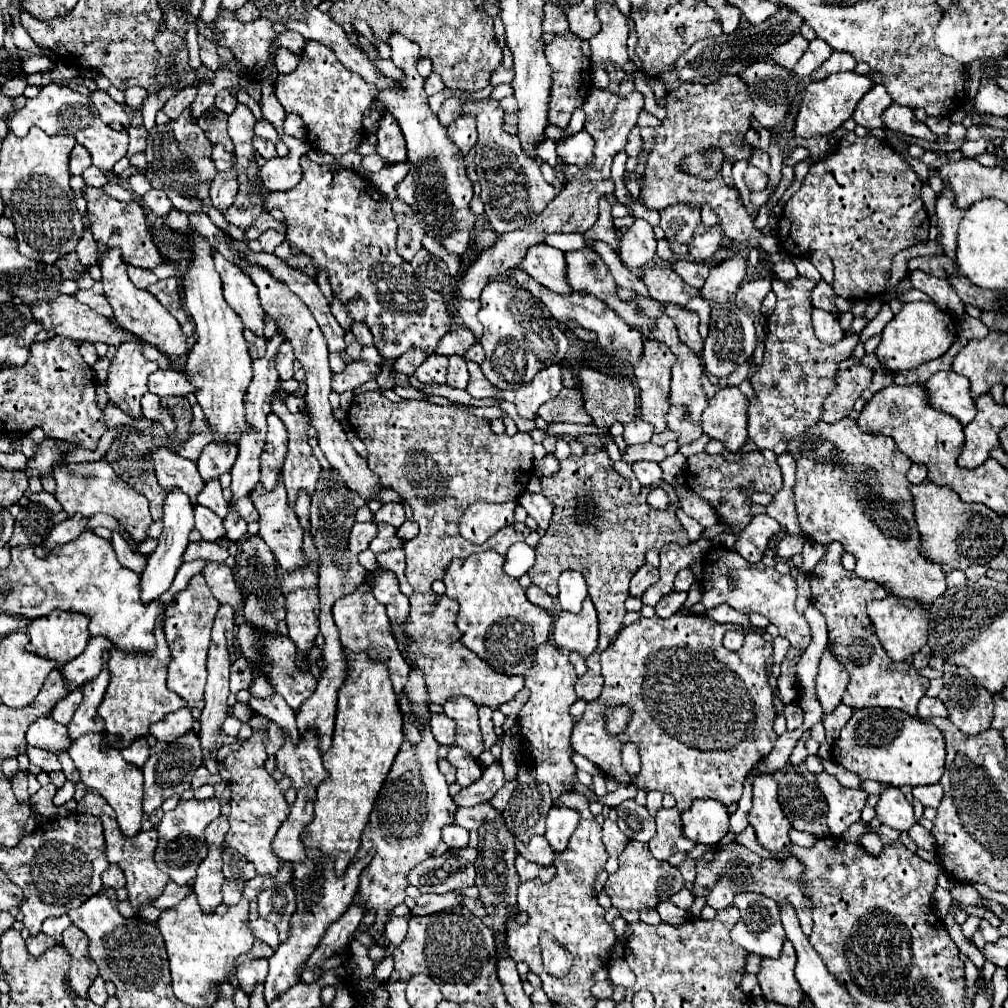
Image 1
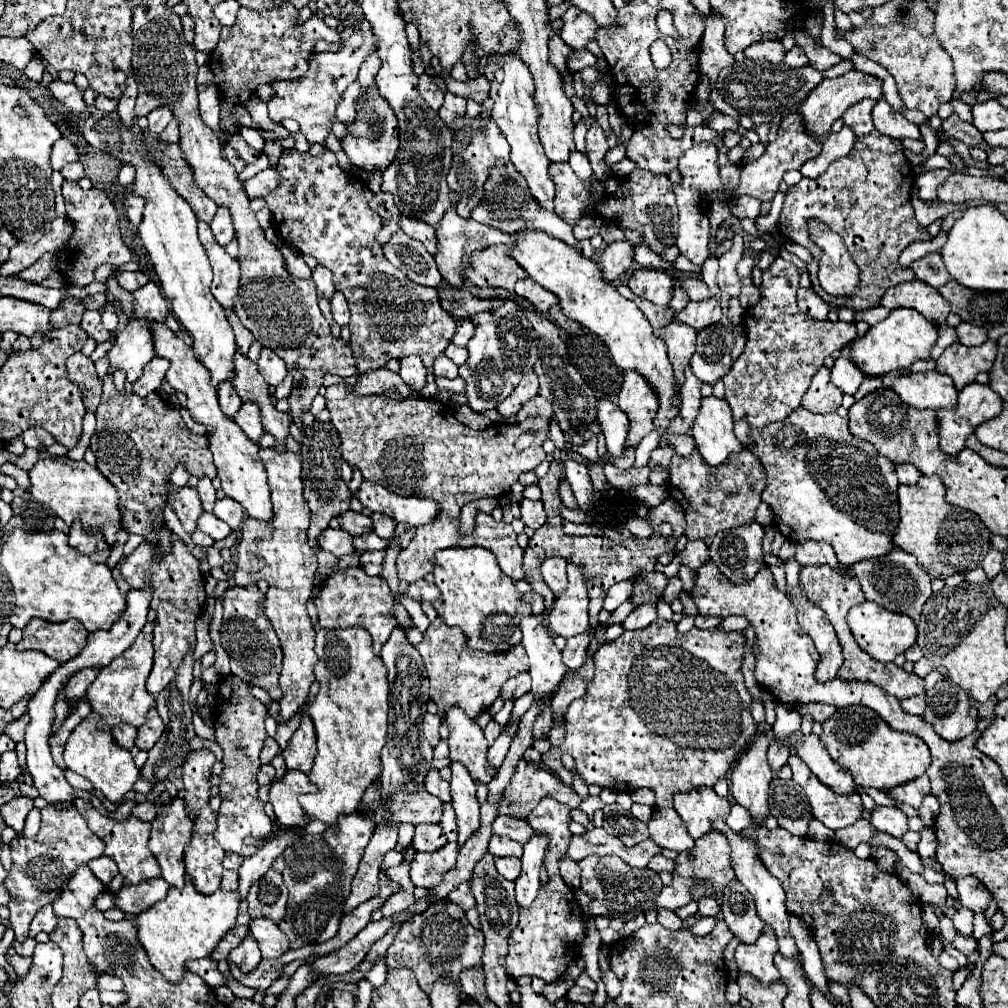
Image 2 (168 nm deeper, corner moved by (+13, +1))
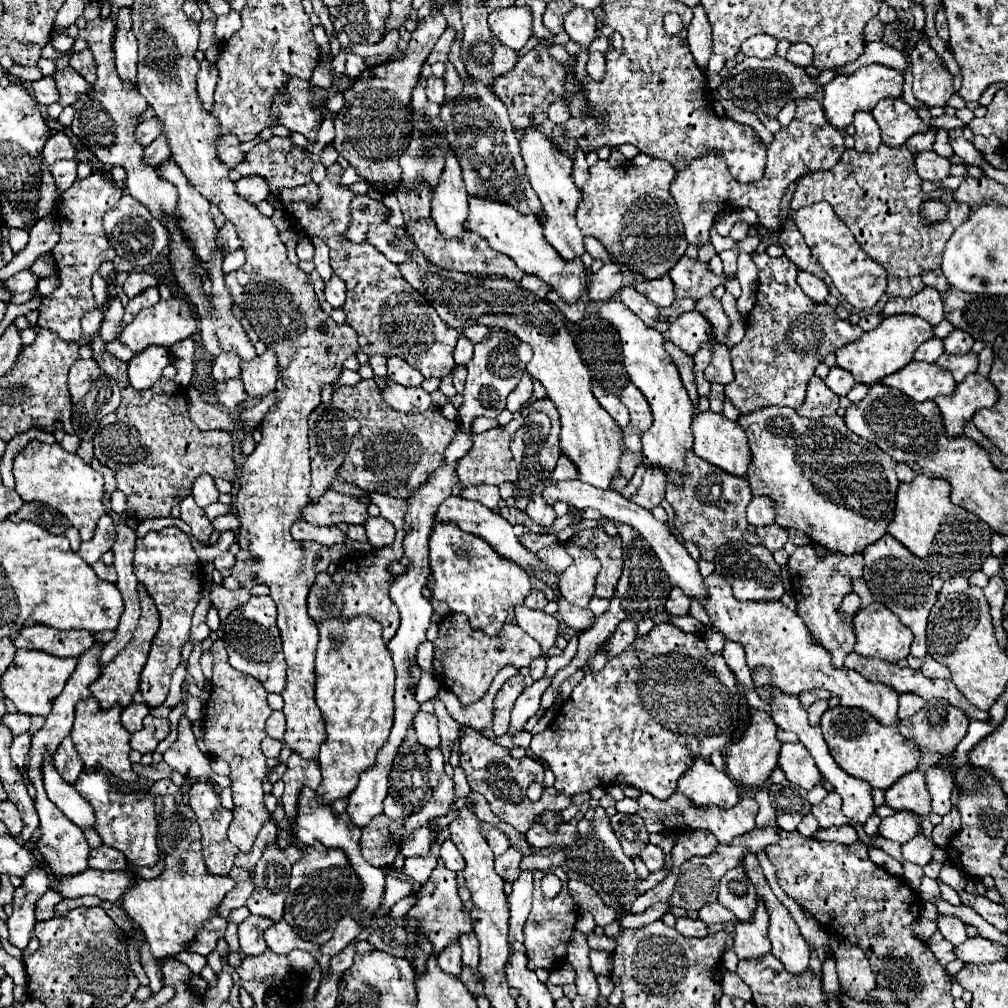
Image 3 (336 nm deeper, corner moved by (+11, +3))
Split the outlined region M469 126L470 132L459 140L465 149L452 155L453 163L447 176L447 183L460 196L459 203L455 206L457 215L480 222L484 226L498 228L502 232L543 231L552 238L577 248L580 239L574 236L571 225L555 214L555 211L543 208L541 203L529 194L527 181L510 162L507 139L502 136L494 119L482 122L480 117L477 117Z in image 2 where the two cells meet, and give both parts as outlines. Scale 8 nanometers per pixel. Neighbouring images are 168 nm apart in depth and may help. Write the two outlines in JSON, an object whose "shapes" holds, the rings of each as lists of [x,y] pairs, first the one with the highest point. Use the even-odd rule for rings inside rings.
{"shapes":[[[[477,117],[469,123],[470,132],[459,140],[464,146],[463,152],[455,154],[450,173],[447,176],[447,183],[452,190],[460,196],[459,203],[455,206],[457,215],[463,219],[470,219],[471,209],[482,200],[482,189],[484,182],[488,180],[489,170],[495,167],[498,162],[510,162],[510,149],[507,139],[502,136],[501,130],[496,126],[494,119],[482,122]]],[[[498,162],[489,170],[488,180],[484,182],[482,200],[471,209],[470,219],[498,228],[502,232],[516,233],[518,231],[543,231],[545,234],[565,242],[565,244],[577,248],[579,241],[574,236],[572,227],[565,219],[560,218],[555,211],[549,211],[529,194],[527,181],[517,172],[512,162]]]]}

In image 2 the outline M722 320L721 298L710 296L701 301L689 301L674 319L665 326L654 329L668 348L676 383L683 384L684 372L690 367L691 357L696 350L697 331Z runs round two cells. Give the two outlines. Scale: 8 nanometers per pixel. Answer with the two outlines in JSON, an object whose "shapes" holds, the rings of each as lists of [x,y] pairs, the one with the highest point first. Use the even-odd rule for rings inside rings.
{"shapes":[[[[710,296],[701,301],[689,301],[687,306],[676,313],[674,319],[692,326],[695,331],[719,323],[722,320],[721,298]]],[[[673,319],[665,326],[654,329],[654,333],[667,346],[676,383],[682,385],[685,381],[684,372],[690,367],[691,357],[696,350],[697,331]]]]}

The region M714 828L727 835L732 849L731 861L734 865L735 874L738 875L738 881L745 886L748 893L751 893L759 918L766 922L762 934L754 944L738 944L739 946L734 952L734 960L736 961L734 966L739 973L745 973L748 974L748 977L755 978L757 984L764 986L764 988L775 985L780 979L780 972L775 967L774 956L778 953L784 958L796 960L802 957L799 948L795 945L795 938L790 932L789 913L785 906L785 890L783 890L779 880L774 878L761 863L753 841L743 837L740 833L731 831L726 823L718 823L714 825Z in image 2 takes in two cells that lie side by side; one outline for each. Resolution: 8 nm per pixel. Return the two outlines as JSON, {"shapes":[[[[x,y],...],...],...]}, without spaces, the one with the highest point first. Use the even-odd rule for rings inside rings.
{"shapes":[[[[718,823],[714,825],[714,828],[727,835],[731,843],[731,861],[732,865],[734,865],[735,874],[738,875],[739,883],[745,886],[748,893],[751,893],[759,918],[774,930],[778,942],[778,954],[781,954],[784,958],[800,959],[802,954],[800,954],[799,948],[795,945],[795,938],[790,932],[789,913],[785,906],[785,890],[783,890],[779,880],[774,878],[761,863],[753,841],[743,837],[740,833],[731,831],[726,823]]],[[[766,925],[754,944],[738,944],[734,952],[735,968],[739,973],[755,978],[764,988],[780,979],[780,972],[775,967],[774,956],[778,953],[778,942],[774,930]]]]}

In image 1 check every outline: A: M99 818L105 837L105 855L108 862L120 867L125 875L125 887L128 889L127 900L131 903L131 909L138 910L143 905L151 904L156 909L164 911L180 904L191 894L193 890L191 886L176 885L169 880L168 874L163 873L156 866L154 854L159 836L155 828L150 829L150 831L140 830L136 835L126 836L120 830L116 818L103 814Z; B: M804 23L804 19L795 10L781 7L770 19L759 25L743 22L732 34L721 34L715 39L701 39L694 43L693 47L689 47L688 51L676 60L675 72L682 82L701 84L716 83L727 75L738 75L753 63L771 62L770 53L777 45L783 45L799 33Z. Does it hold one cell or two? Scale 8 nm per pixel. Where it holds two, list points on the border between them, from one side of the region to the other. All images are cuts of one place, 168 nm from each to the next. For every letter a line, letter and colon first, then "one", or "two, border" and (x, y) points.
A: two, border (169, 880), (160, 894), (150, 903)
B: one

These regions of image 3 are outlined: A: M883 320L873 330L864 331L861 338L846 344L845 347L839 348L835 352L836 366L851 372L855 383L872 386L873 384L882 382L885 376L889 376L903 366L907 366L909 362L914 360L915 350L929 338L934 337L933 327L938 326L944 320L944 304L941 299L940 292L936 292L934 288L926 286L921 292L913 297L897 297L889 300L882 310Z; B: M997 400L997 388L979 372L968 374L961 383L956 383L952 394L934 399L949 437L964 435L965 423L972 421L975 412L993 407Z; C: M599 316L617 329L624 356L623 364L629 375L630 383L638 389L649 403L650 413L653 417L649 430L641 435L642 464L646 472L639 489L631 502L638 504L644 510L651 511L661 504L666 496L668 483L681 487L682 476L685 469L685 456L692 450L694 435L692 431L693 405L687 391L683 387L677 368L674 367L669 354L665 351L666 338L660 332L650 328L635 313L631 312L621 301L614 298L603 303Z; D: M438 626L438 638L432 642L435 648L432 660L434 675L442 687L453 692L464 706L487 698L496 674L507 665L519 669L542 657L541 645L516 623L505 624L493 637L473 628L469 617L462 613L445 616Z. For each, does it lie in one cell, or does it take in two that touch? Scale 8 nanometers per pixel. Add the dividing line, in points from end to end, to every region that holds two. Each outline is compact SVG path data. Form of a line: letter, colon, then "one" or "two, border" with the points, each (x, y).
A: two, border (883, 317), (897, 313), (909, 313), (918, 315), (932, 327)
B: one
C: two, border (646, 467), (656, 467), (663, 474), (667, 483)
D: one

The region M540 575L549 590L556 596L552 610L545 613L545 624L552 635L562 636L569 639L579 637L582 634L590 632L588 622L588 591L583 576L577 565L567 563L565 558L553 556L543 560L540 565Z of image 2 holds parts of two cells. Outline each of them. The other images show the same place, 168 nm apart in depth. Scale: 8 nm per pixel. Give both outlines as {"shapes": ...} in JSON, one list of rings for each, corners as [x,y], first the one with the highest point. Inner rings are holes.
{"shapes":[[[[553,556],[543,560],[540,565],[540,575],[544,578],[544,582],[549,590],[556,596],[560,596],[565,592],[568,585],[566,573],[567,560],[558,556]]],[[[569,562],[566,566],[568,585],[563,594],[556,597],[552,610],[545,613],[545,624],[552,635],[569,639],[590,632],[588,622],[588,591],[577,565]]]]}

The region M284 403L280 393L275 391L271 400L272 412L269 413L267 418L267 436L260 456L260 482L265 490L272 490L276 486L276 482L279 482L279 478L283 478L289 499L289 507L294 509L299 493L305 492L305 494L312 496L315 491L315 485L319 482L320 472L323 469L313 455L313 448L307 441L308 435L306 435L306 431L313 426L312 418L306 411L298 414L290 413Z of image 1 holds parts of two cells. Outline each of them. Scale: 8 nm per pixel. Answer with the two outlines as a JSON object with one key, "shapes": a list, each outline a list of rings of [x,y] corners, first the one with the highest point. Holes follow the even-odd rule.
{"shapes":[[[[275,391],[275,394],[272,395],[271,409],[274,414],[280,417],[281,422],[286,426],[288,435],[288,451],[284,459],[280,477],[283,478],[283,483],[285,484],[289,507],[294,509],[296,498],[299,498],[299,493],[305,492],[305,494],[312,496],[315,491],[315,485],[319,482],[320,472],[323,471],[323,469],[319,461],[313,455],[313,448],[307,441],[308,435],[306,435],[306,431],[309,427],[313,426],[312,418],[310,418],[309,413],[306,411],[298,414],[290,413],[284,403],[284,399],[280,397],[280,393]]],[[[269,413],[267,418],[267,436],[260,456],[261,486],[265,490],[272,490],[279,482],[282,466],[287,455],[288,435],[286,426],[280,417]]]]}

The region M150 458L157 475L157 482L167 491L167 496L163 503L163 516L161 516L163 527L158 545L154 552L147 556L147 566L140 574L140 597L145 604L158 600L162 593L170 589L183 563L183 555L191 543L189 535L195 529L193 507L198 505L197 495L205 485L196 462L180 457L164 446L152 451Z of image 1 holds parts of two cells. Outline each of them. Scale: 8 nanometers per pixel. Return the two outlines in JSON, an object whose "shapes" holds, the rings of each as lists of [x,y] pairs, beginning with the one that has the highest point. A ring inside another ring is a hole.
{"shapes":[[[[164,446],[152,451],[150,458],[158,484],[167,492],[180,489],[190,498],[192,507],[196,507],[197,495],[205,485],[197,463],[176,455]]],[[[180,489],[167,492],[163,503],[163,523],[158,545],[154,552],[147,556],[147,566],[140,574],[140,597],[145,604],[152,600],[158,600],[160,595],[170,589],[178,569],[183,563],[183,555],[191,543],[190,532],[195,529],[194,509],[190,504],[190,498]]]]}

